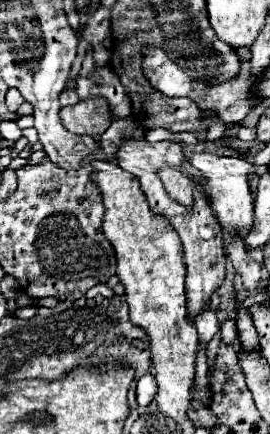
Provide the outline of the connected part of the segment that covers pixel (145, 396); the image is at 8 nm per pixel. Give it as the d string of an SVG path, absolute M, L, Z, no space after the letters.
M146 374L137 381L136 400L139 406L147 406L153 400L155 388L157 384L151 374Z

